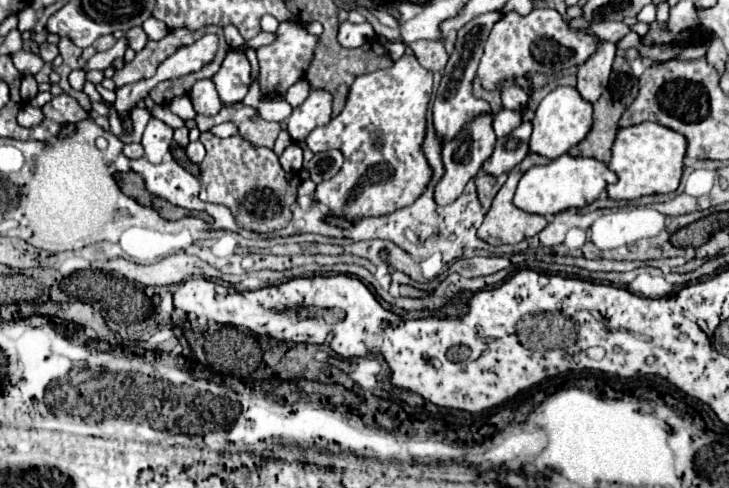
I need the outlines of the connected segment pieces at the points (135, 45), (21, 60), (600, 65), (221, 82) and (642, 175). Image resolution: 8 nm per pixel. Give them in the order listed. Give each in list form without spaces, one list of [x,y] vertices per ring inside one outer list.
[[[142,26],[130,28],[130,30],[126,32],[126,38],[130,40],[130,48],[132,48],[132,50],[136,50],[136,52],[140,52],[140,50],[146,46],[146,42],[148,42],[146,32],[142,30]]]
[[[20,50],[20,52],[12,54],[12,62],[20,70],[20,74],[24,74],[24,76],[26,74],[32,74],[34,76],[44,66],[44,60],[38,54],[30,52],[30,50]]]
[[[602,42],[600,50],[596,50],[596,54],[588,58],[588,62],[580,64],[576,88],[584,100],[596,102],[600,98],[609,82],[614,52],[616,46],[612,42]]]
[[[234,50],[228,52],[228,56],[222,62],[222,68],[212,78],[222,104],[234,104],[244,100],[252,82],[250,70],[252,68],[246,54],[234,52]]]
[[[642,122],[630,128],[618,130],[612,146],[612,160],[608,168],[616,172],[618,182],[608,184],[606,192],[612,200],[634,200],[646,194],[668,194],[680,184],[684,168],[686,138],[674,130],[668,130],[656,122]]]

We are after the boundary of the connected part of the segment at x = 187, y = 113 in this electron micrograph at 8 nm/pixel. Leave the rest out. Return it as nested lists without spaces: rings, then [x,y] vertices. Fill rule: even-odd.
[[[176,98],[172,104],[170,104],[170,110],[176,112],[180,118],[184,120],[190,120],[190,118],[196,118],[196,112],[192,108],[192,104],[188,102],[188,98]]]

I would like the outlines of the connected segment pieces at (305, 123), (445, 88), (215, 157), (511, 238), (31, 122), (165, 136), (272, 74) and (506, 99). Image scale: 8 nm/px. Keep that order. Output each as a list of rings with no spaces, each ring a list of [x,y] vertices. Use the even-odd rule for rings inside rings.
[[[312,90],[300,104],[300,114],[288,118],[288,132],[294,142],[304,142],[316,126],[326,126],[332,118],[332,94],[326,90]]]
[[[488,12],[488,14],[480,14],[476,18],[472,18],[472,22],[464,24],[458,30],[458,40],[456,40],[456,48],[444,68],[444,76],[442,82],[438,86],[436,98],[434,98],[434,106],[432,106],[432,114],[434,114],[434,128],[438,132],[438,136],[442,140],[452,140],[468,122],[472,122],[478,114],[488,112],[490,106],[486,100],[478,100],[472,94],[472,80],[476,76],[476,68],[478,62],[482,58],[484,52],[484,44],[488,40],[488,34],[492,30],[492,26],[502,18],[502,12]]]
[[[202,132],[200,142],[206,146],[208,152],[200,164],[200,198],[204,202],[230,208],[236,224],[252,232],[282,230],[292,220],[290,206],[296,202],[300,176],[284,172],[274,150],[256,148],[242,136],[218,138],[212,132]]]
[[[530,152],[518,166],[514,166],[514,168],[510,170],[506,184],[504,184],[504,186],[500,188],[500,192],[494,196],[492,206],[490,206],[490,210],[488,210],[488,214],[486,214],[484,222],[482,222],[482,226],[478,228],[478,238],[482,238],[482,240],[488,242],[488,244],[494,244],[494,246],[498,246],[498,244],[518,244],[518,242],[522,242],[524,238],[530,238],[530,236],[534,236],[534,234],[538,234],[540,230],[546,228],[548,220],[546,220],[544,216],[540,216],[540,214],[528,214],[528,212],[524,212],[524,210],[520,210],[520,208],[516,208],[516,206],[512,204],[512,196],[514,196],[514,190],[516,190],[518,180],[522,178],[522,174],[524,174],[528,168],[532,168],[532,166],[536,166],[536,164],[548,164],[548,158]]]
[[[26,104],[20,114],[18,114],[18,124],[20,126],[26,126],[26,128],[32,128],[32,126],[38,126],[40,122],[44,120],[44,114],[40,108],[34,108],[30,104]]]
[[[150,116],[150,122],[146,124],[146,130],[144,130],[144,136],[142,136],[142,144],[144,144],[144,150],[146,150],[146,158],[152,164],[162,162],[162,156],[170,150],[172,134],[174,134],[174,130],[170,126],[166,126],[162,120]]]
[[[296,20],[282,22],[276,30],[276,40],[268,46],[262,46],[256,50],[258,62],[260,62],[260,86],[264,94],[274,94],[276,90],[286,92],[296,80],[300,80],[306,74],[306,68],[314,56],[316,36],[308,34]]]
[[[514,82],[506,84],[500,88],[502,94],[502,106],[508,110],[524,110],[526,102],[528,102],[528,94]]]

